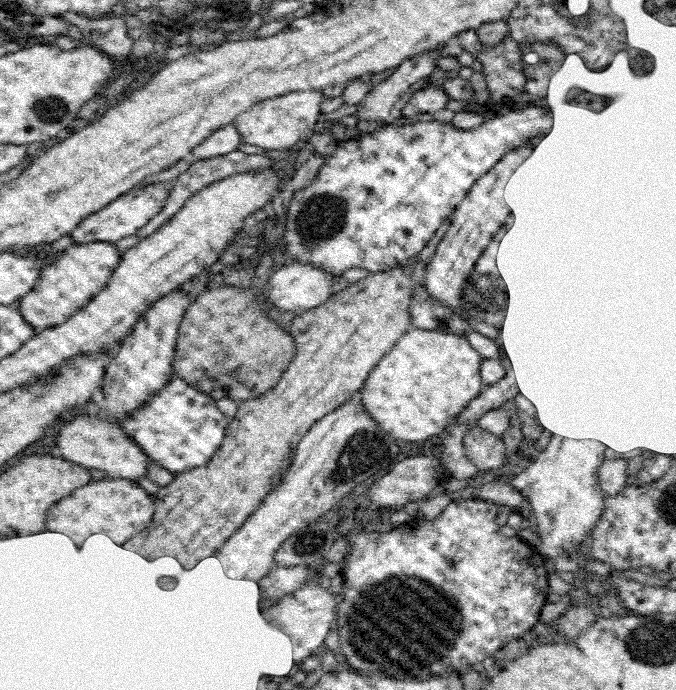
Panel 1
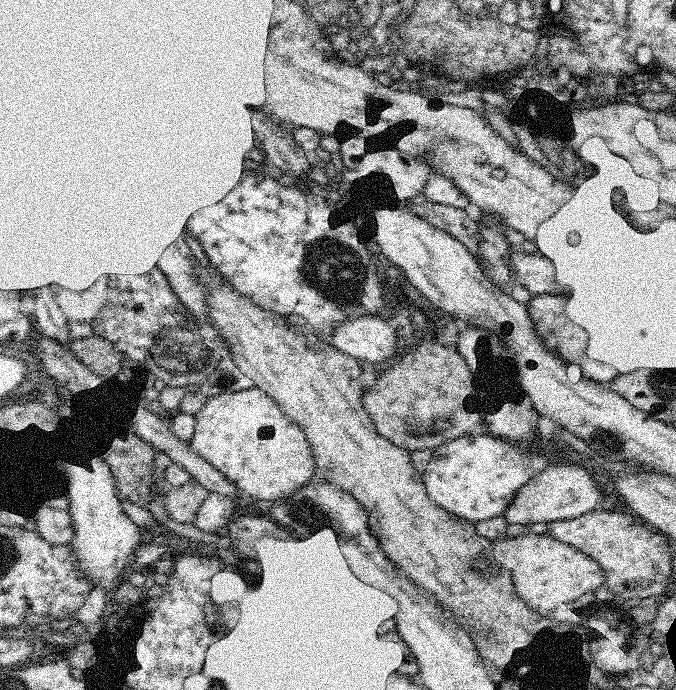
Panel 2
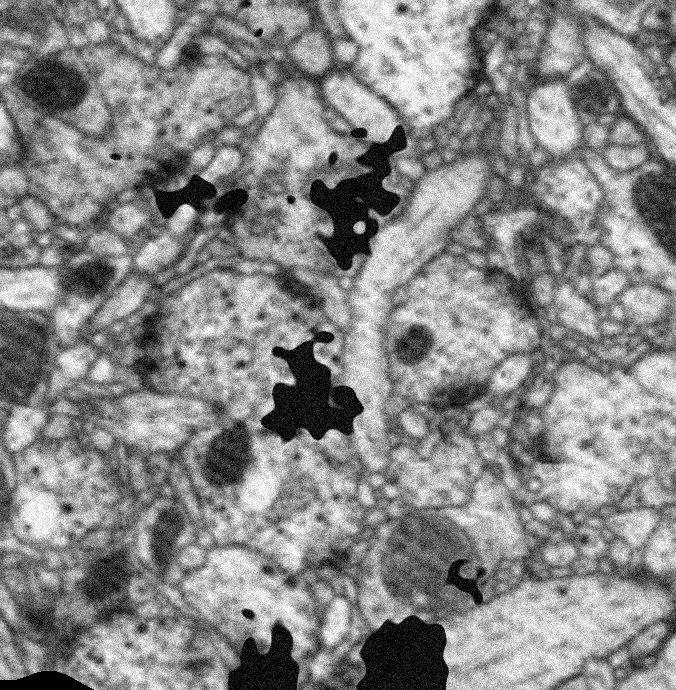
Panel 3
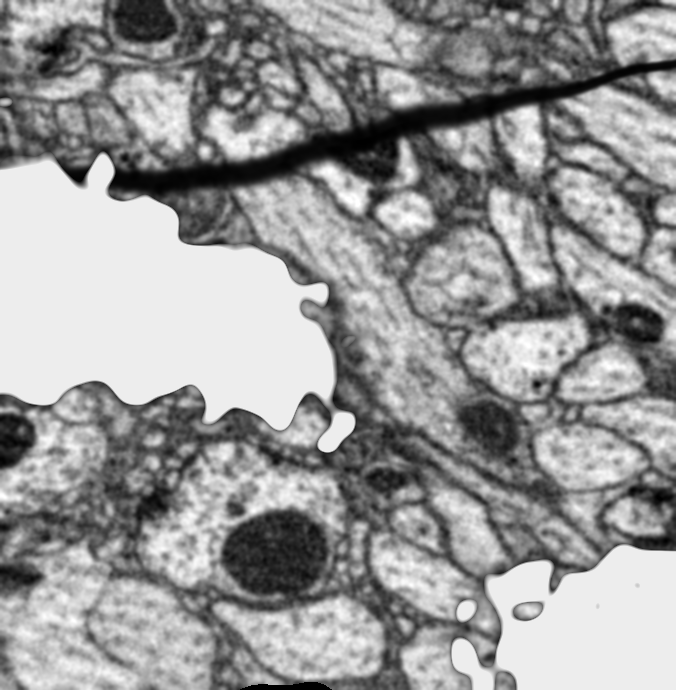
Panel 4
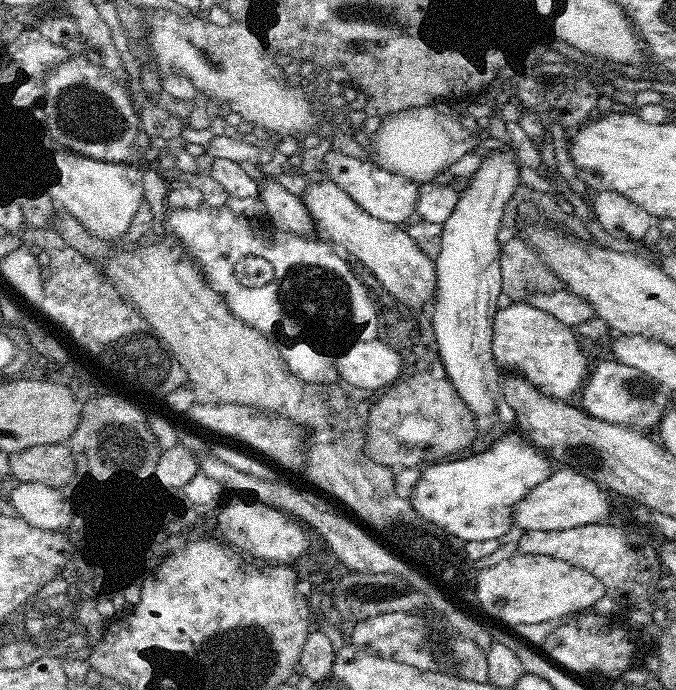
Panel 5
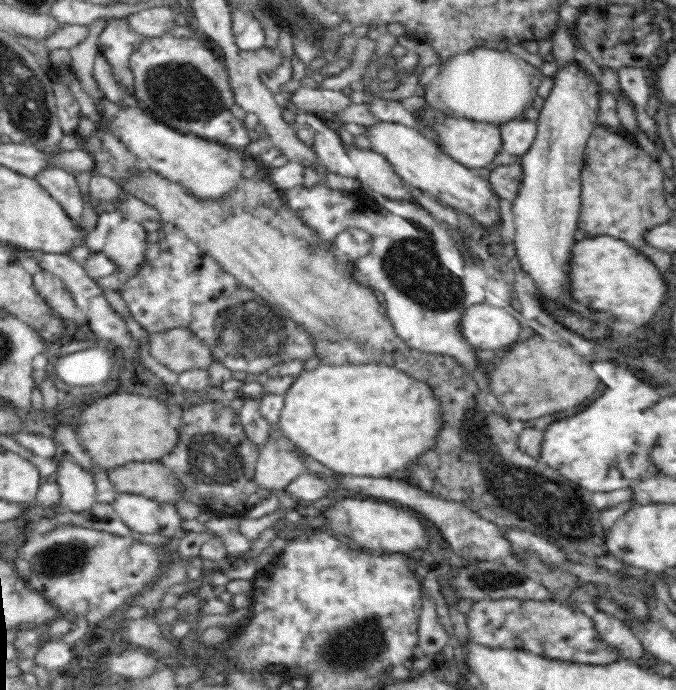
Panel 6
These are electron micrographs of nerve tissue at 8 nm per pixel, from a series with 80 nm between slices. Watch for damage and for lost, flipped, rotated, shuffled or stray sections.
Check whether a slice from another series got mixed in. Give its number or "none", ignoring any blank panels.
3

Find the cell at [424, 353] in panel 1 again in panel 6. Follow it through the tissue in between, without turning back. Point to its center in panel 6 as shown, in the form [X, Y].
[361, 420]

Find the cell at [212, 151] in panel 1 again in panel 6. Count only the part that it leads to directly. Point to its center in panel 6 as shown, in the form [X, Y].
[518, 137]

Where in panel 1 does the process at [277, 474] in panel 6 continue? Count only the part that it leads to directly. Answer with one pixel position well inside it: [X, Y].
[486, 452]

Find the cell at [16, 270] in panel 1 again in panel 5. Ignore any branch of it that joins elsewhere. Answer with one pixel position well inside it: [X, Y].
[658, 360]

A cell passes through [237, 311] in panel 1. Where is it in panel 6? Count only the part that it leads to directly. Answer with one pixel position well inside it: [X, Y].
[538, 377]

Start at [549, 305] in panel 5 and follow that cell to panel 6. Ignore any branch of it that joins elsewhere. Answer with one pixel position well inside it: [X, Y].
[672, 237]

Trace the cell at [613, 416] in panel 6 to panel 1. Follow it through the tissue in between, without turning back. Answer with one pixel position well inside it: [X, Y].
[178, 429]

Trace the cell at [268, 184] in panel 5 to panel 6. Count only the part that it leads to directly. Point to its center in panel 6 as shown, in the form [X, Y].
[371, 170]

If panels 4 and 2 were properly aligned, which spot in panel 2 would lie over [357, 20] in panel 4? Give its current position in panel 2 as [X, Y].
[332, 96]

